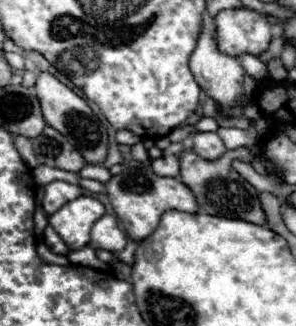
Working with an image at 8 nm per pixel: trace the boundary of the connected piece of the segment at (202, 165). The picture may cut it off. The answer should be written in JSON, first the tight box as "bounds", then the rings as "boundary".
{"bounds":[179,151,267,225],"boundary":[[[193,151],[181,153],[181,175],[179,179],[193,189],[199,207],[209,213],[209,215],[219,215],[219,217],[229,217],[229,219],[243,219],[249,223],[265,225],[267,217],[261,209],[259,195],[255,197],[255,187],[249,185],[233,167],[231,161],[237,157],[237,151],[227,151],[221,159],[217,161],[207,161],[199,157]]]}

